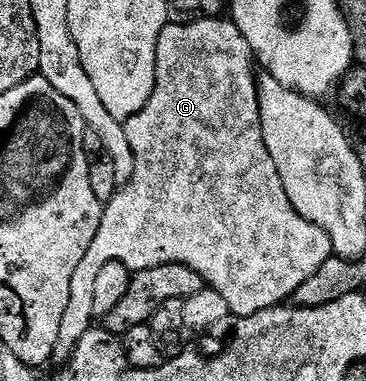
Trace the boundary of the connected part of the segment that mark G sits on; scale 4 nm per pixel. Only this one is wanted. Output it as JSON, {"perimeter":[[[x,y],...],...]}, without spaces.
{"perimeter":[[[206,17],[203,19],[188,19],[184,25],[169,23],[162,31],[156,48],[156,82],[154,83],[154,95],[129,121],[124,122],[126,139],[130,139],[130,151],[134,151],[134,175],[124,185],[117,188],[112,200],[104,205],[102,223],[98,227],[98,235],[94,235],[94,243],[90,243],[90,251],[86,251],[82,263],[74,270],[74,279],[70,279],[70,304],[66,306],[66,312],[62,314],[62,328],[58,331],[58,343],[54,343],[52,361],[63,363],[70,359],[74,347],[78,347],[78,339],[86,335],[86,331],[93,328],[94,318],[94,283],[98,280],[98,271],[106,267],[106,263],[120,261],[127,269],[149,269],[159,265],[178,263],[198,271],[202,275],[207,288],[218,291],[222,299],[226,299],[226,307],[233,318],[249,317],[263,309],[273,309],[275,305],[283,305],[326,263],[328,257],[333,256],[330,235],[322,231],[314,223],[302,219],[298,211],[294,211],[294,203],[286,195],[286,187],[282,187],[282,179],[278,179],[278,167],[274,167],[274,159],[270,159],[270,151],[266,151],[266,139],[262,139],[262,119],[258,111],[258,69],[254,64],[254,54],[250,43],[238,31],[238,27],[230,19],[220,17]]]}

